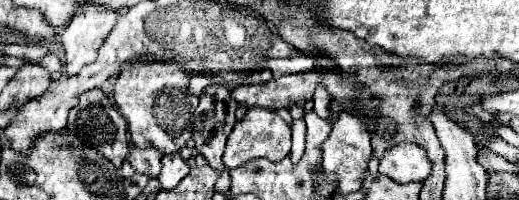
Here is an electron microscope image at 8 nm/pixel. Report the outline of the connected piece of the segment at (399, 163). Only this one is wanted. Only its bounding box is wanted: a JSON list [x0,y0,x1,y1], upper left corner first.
[379,142,431,182]

